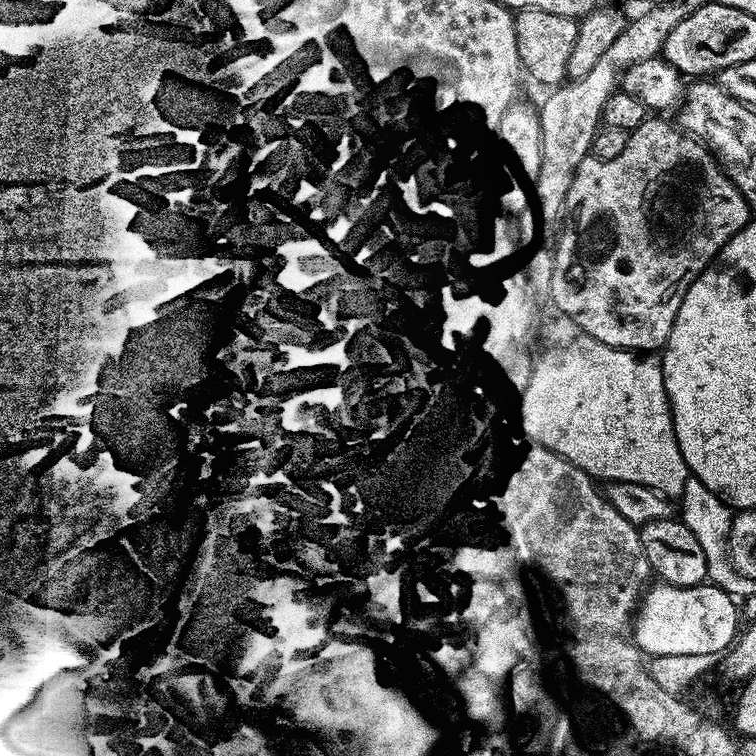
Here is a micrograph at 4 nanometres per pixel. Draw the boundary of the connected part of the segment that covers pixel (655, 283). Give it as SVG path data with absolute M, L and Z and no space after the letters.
M675 131L647 132L637 139L634 150L630 150L630 154L620 162L589 158L586 166L582 166L582 174L578 174L578 182L574 182L570 198L566 198L566 210L560 219L560 233L556 235L552 254L552 303L555 311L560 311L576 327L573 329L579 335L606 342L610 346L629 348L635 352L664 352L674 334L678 314L682 314L682 306L686 306L686 298L690 298L696 283L716 263L717 256L730 242L730 238L734 238L734 234L738 234L748 223L750 209L740 188L726 175L721 161L711 148L707 148L699 140L677 134Z

